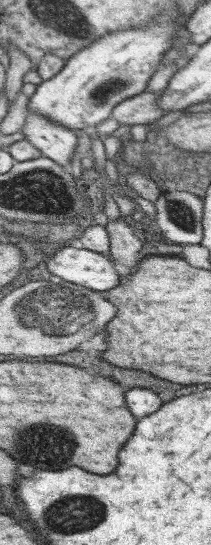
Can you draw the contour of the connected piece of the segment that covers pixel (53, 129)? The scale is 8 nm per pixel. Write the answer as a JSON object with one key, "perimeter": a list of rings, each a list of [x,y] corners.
{"perimeter":[[[28,109],[28,117],[23,127],[25,138],[37,146],[45,156],[54,159],[62,166],[70,166],[77,151],[79,137],[63,125],[51,122]]]}

